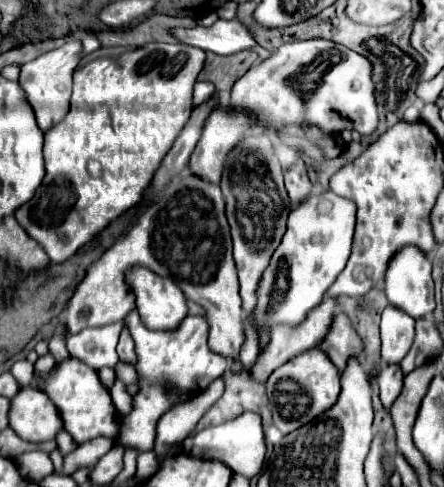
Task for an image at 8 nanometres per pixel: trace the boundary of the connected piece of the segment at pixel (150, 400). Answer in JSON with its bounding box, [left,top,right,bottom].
[118,310,228,452]

